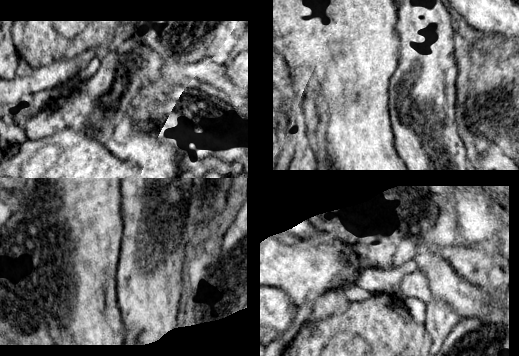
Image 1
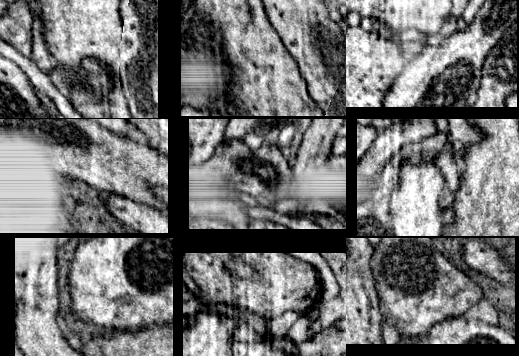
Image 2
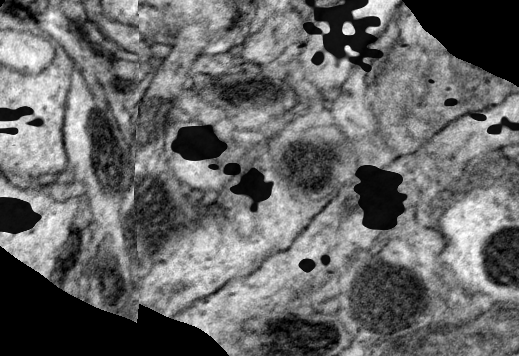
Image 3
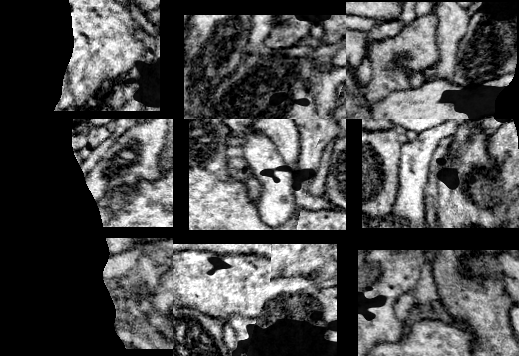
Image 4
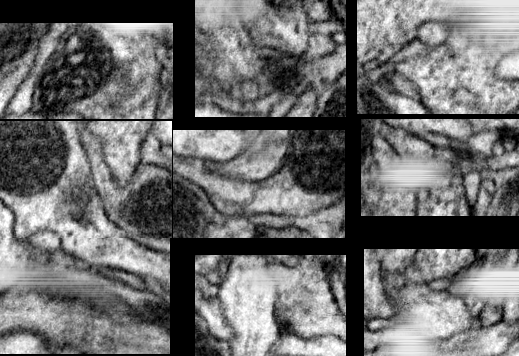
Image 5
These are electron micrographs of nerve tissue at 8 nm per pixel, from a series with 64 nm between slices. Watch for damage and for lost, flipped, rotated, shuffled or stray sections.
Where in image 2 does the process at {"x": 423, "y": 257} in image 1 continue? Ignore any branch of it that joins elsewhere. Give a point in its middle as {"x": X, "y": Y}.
{"x": 390, "y": 139}

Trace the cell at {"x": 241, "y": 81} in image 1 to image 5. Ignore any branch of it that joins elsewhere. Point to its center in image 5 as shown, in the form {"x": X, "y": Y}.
{"x": 182, "y": 136}

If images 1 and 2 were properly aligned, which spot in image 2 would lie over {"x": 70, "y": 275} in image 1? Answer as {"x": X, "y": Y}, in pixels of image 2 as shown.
{"x": 225, "y": 30}

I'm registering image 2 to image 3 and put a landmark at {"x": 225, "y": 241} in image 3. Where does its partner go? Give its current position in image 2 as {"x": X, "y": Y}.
{"x": 264, "y": 87}

